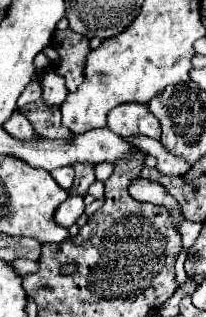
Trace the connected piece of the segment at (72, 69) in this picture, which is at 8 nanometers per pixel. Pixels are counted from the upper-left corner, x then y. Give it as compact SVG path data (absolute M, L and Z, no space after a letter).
M70 29L58 31L58 39L54 41L54 47L58 49L60 61L58 61L58 75L62 75L66 79L66 89L70 93L76 91L76 87L82 83L84 75L84 61L86 55L92 51L90 49L90 41L84 35L78 35Z

